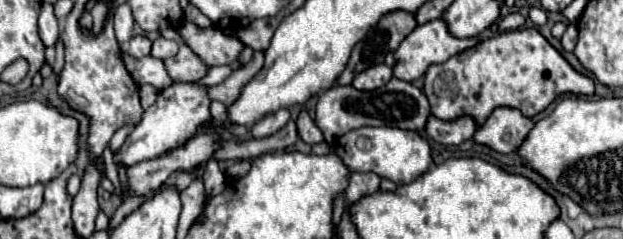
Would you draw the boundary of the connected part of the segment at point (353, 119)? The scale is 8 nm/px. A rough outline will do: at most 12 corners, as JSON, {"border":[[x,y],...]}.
{"border":[[391,79],[363,93],[333,85],[315,123],[331,139],[365,125],[421,131],[429,101]]}

